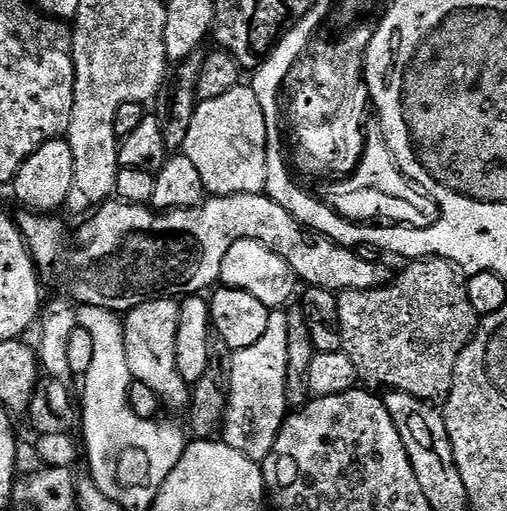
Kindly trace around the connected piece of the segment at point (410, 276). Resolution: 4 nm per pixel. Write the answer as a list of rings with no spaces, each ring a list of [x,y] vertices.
[[[421,258],[411,261],[404,273],[382,288],[350,290],[336,297],[340,333],[344,347],[342,351],[354,362],[354,370],[376,390],[391,390],[427,400],[443,402],[448,399],[454,378],[454,366],[465,346],[472,341],[478,327],[474,306],[470,306],[470,294],[465,277],[456,265],[439,258]]]

